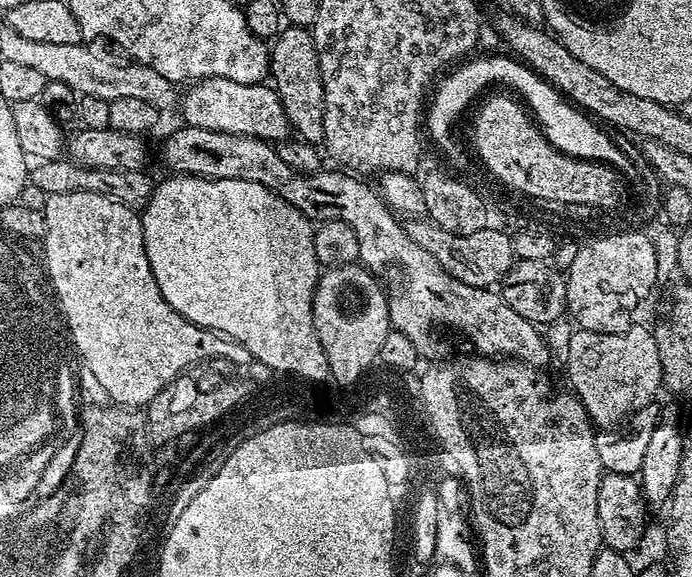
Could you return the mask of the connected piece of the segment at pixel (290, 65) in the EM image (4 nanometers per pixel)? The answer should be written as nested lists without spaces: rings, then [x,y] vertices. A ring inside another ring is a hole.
[[[288,26],[275,37],[270,48],[270,80],[276,93],[280,95],[291,131],[307,144],[323,145],[324,87],[318,50],[314,46],[309,29]]]

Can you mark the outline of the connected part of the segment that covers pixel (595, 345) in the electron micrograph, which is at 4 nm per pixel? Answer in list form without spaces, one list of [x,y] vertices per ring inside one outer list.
[[[629,326],[623,332],[574,331],[568,340],[568,380],[571,391],[588,411],[593,425],[612,430],[631,412],[640,412],[662,392],[664,371],[658,342],[651,331]]]

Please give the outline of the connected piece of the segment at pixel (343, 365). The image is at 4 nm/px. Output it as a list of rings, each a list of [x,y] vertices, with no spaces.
[[[343,264],[337,268],[324,268],[320,281],[316,283],[312,299],[312,317],[314,330],[322,344],[326,358],[331,360],[330,376],[351,379],[352,376],[364,375],[367,368],[377,363],[382,342],[386,342],[386,334],[390,331],[388,322],[388,298],[381,281],[373,276],[363,264]]]

